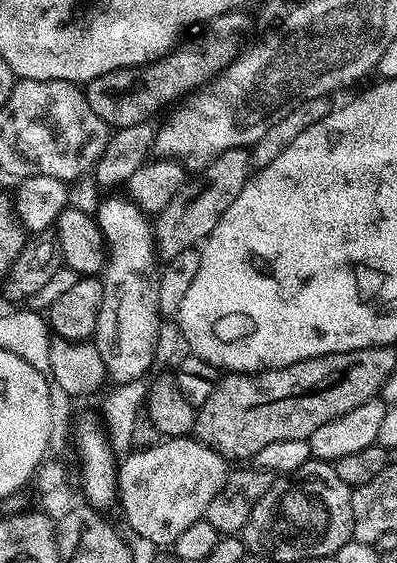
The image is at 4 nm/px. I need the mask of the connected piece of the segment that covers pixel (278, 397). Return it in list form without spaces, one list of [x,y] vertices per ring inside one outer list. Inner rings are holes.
[[[357,349],[351,353],[332,351],[326,357],[308,357],[283,369],[223,376],[212,395],[208,395],[208,403],[197,406],[193,436],[230,463],[249,462],[256,451],[268,447],[268,443],[280,443],[280,439],[307,440],[312,431],[316,431],[316,427],[324,427],[324,423],[379,396],[378,355],[378,349]]]

